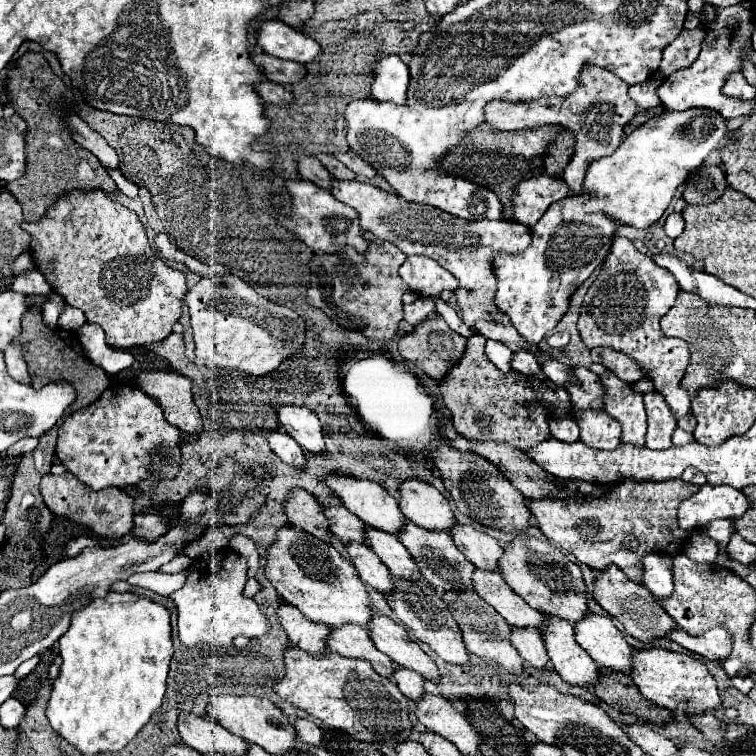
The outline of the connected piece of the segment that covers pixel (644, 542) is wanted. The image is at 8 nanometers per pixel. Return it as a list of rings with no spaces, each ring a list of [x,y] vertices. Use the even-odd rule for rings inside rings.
[[[682,478],[664,482],[624,480],[602,498],[576,496],[566,500],[532,500],[530,512],[542,534],[554,546],[570,550],[576,560],[598,560],[598,570],[616,564],[632,582],[642,584],[642,556],[658,550],[668,554],[670,544],[680,548],[690,536],[690,532],[678,528],[676,512],[678,504],[694,492],[698,492],[698,486]]]

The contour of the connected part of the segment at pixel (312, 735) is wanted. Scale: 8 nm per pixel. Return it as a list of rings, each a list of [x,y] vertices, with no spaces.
[[[290,718],[290,724],[296,728],[298,740],[310,746],[320,746],[324,740],[324,734],[318,726],[314,726],[312,720],[300,720],[300,718]]]

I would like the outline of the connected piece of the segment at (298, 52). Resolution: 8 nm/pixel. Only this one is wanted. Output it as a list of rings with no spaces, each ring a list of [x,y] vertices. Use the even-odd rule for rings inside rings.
[[[268,20],[260,24],[258,44],[266,54],[298,64],[314,62],[320,50],[320,44],[316,40],[302,34],[300,30],[290,28],[280,20]]]

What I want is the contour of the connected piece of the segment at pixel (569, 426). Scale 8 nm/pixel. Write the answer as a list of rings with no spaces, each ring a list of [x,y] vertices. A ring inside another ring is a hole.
[[[554,416],[548,420],[550,422],[550,434],[556,440],[564,442],[576,442],[578,440],[578,424],[570,416]]]

